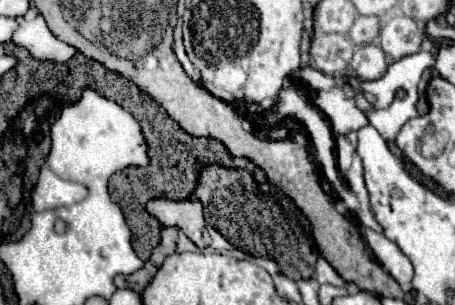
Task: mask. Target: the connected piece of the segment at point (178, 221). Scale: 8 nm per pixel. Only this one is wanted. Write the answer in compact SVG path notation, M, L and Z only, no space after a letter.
M150 200L146 204L148 214L160 220L164 226L180 228L198 248L210 246L210 234L206 230L206 222L202 216L202 204L198 200Z

